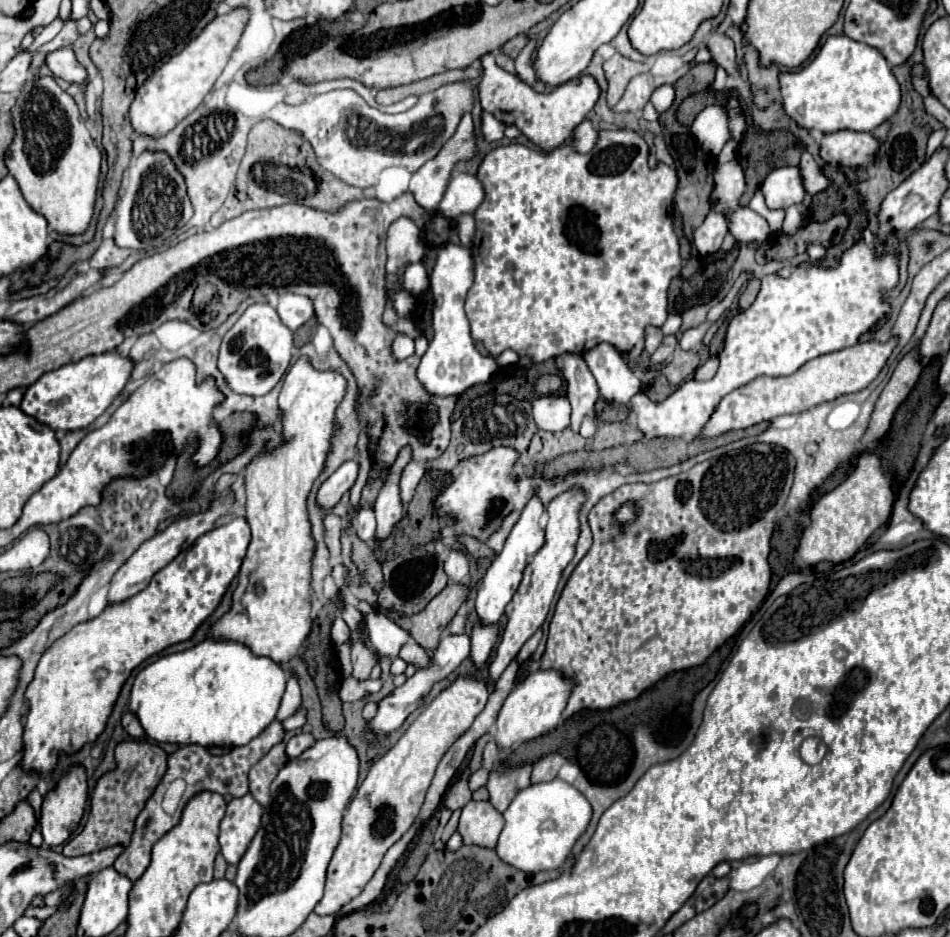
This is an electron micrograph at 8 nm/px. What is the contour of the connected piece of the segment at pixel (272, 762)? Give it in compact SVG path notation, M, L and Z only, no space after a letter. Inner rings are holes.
M280 742L250 770L250 794L262 806L270 802L270 782L276 778L276 774L282 770L286 762L286 742Z

